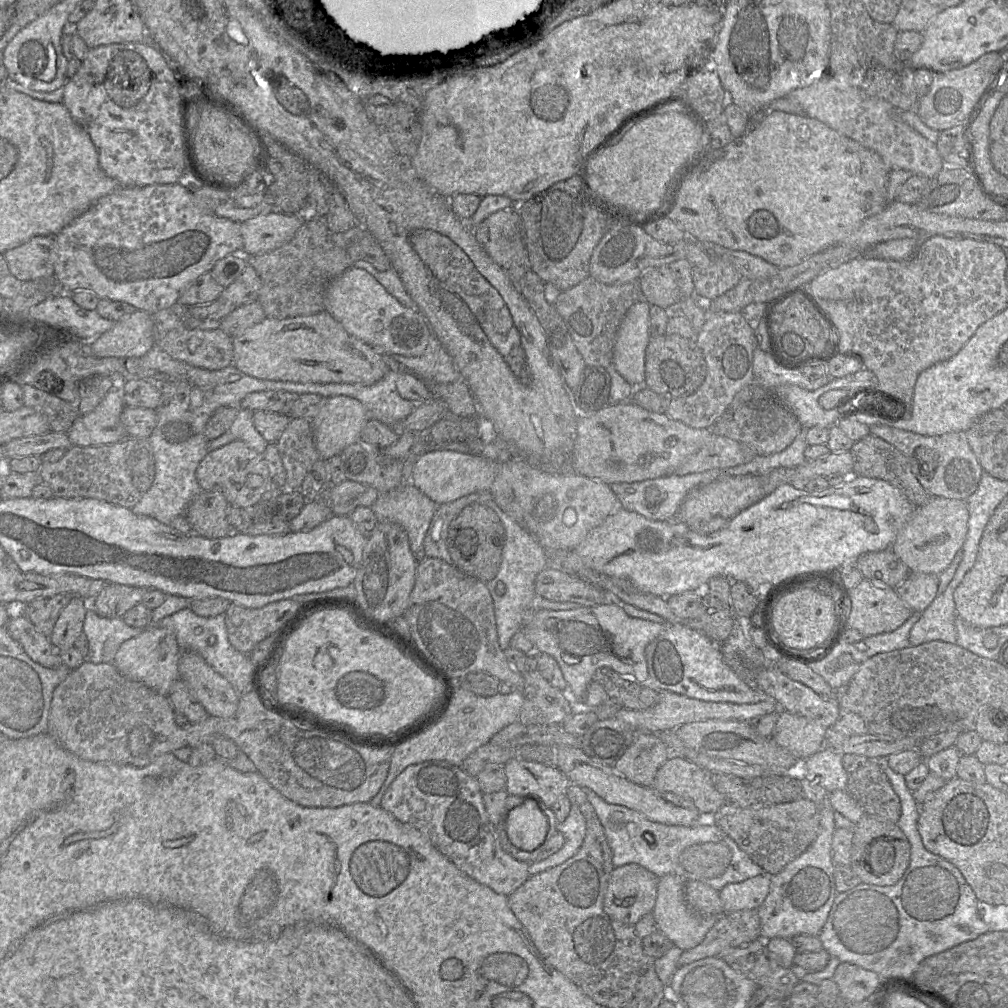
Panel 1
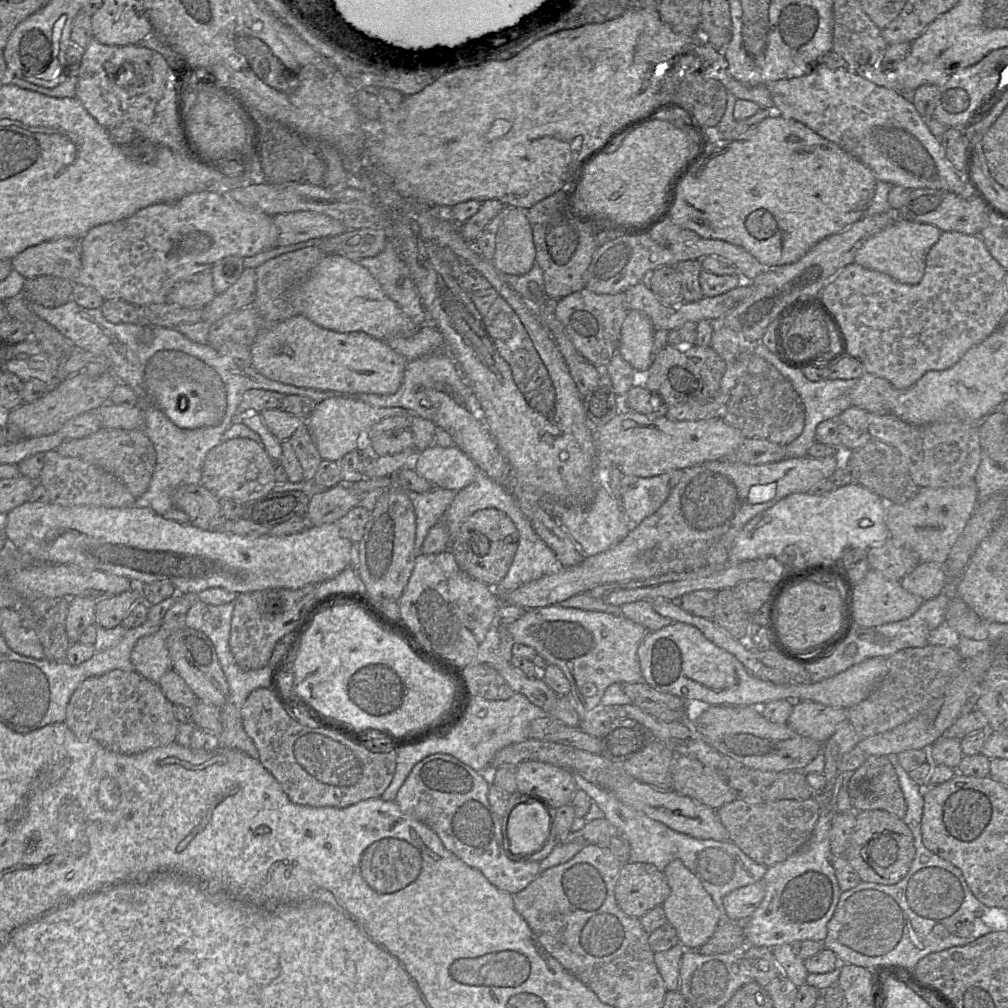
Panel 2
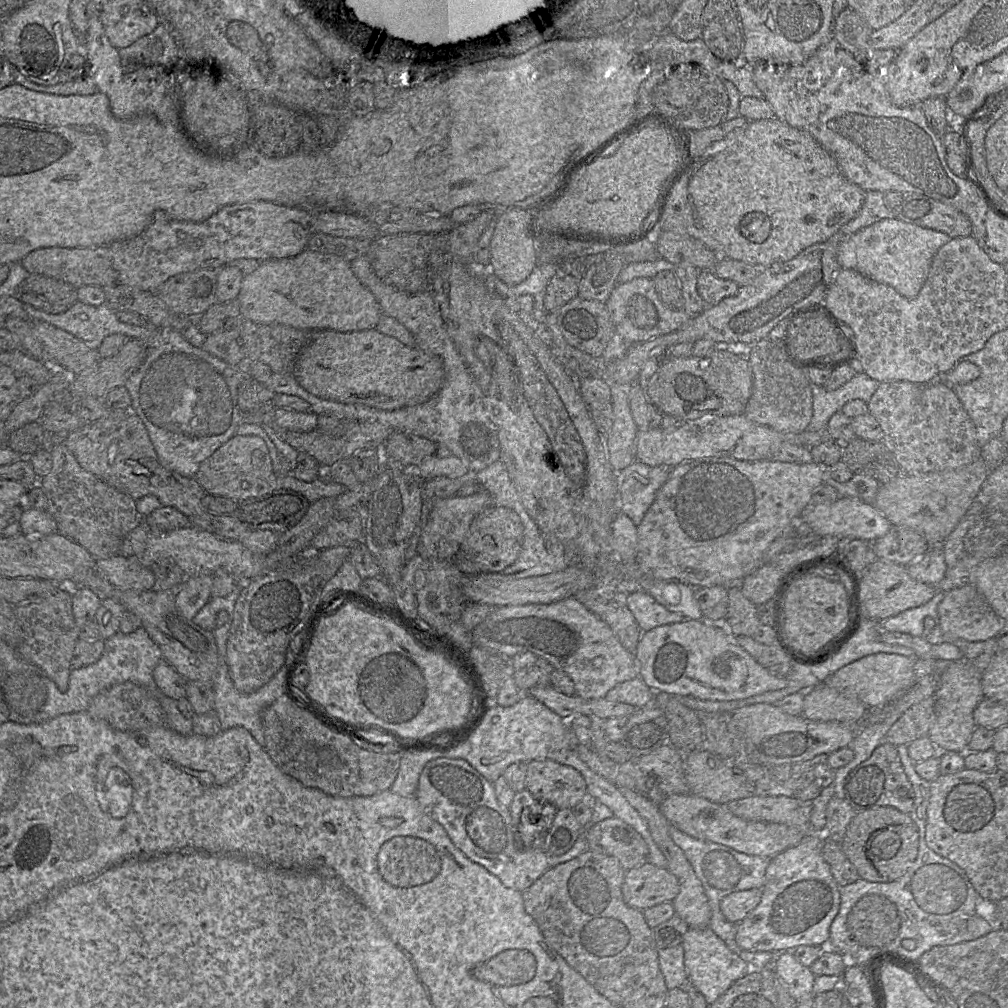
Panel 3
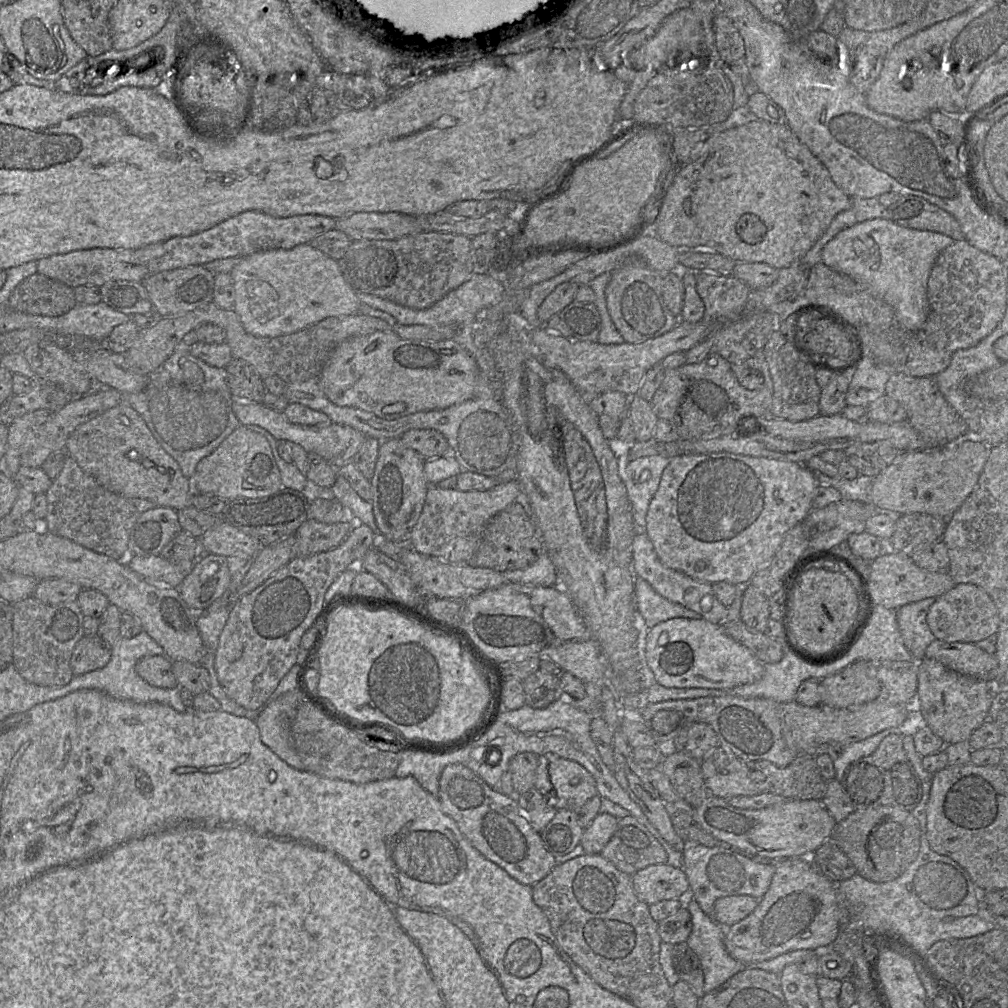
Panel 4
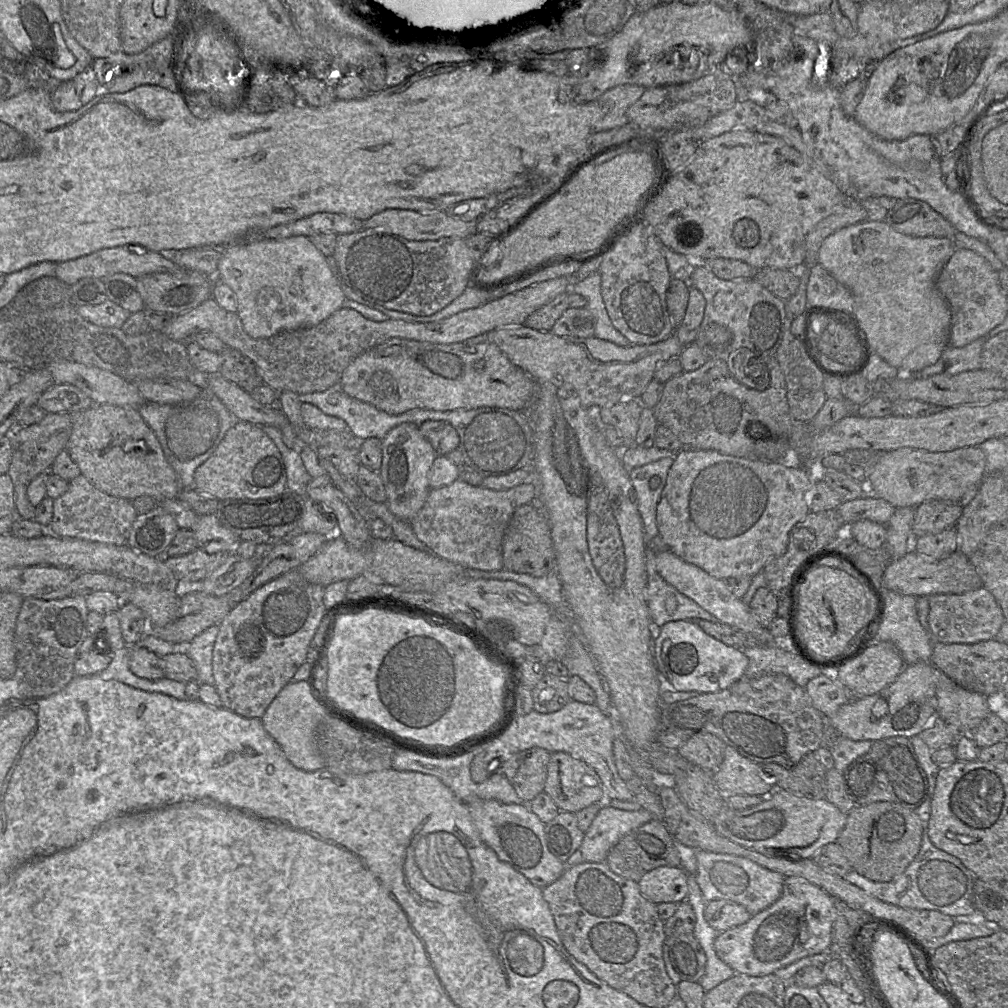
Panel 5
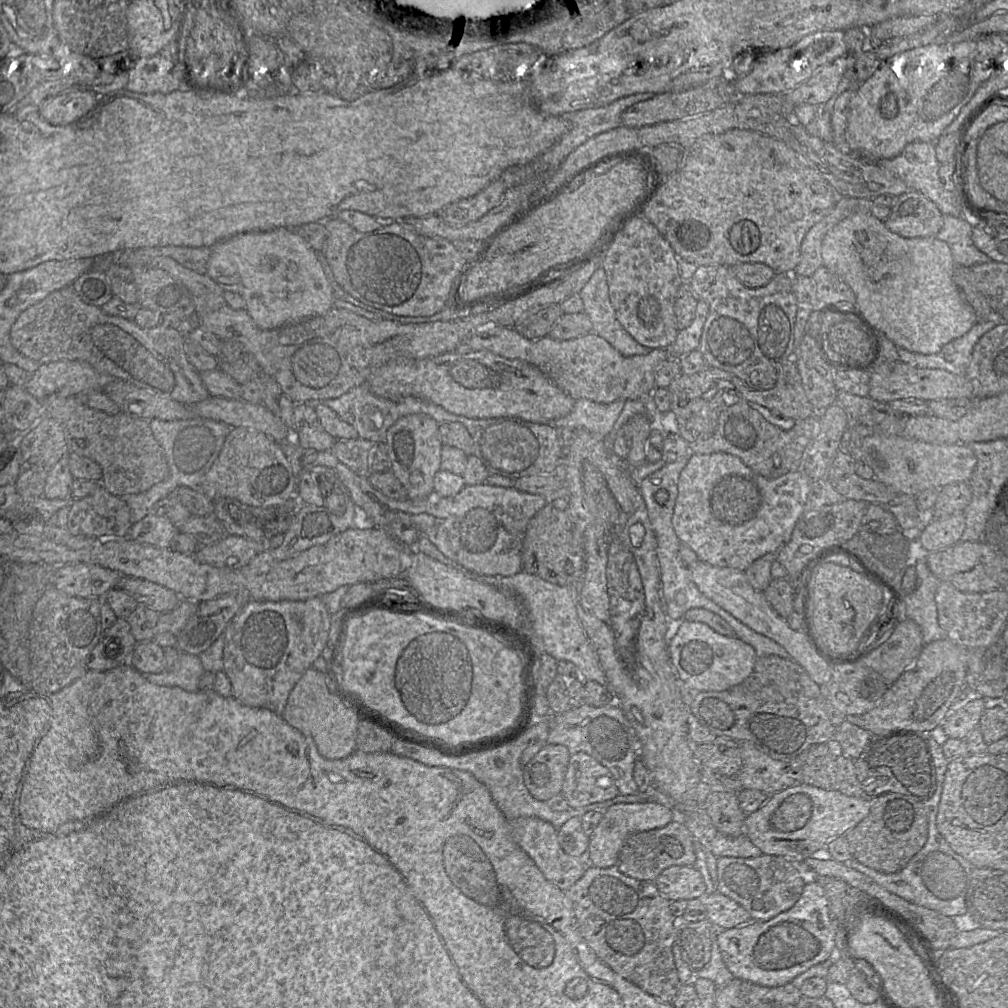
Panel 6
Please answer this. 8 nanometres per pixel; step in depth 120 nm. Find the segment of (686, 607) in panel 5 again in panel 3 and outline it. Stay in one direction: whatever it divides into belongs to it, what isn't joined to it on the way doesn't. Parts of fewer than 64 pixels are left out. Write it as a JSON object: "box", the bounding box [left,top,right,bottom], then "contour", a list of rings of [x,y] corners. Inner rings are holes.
{"box":[624,590,690,632],"contour":[[[643,590],[626,596],[624,605],[633,614],[642,632],[650,631],[663,625],[690,620],[680,613],[667,610]]]}

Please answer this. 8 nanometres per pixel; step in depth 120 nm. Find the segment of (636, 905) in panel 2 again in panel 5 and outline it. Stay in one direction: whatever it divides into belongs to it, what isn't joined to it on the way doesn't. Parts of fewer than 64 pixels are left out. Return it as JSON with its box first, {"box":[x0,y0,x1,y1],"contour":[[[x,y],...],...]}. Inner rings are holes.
{"box":[637,866,688,903],"contour":[[[661,866],[647,872],[637,882],[649,901],[681,903],[688,897],[688,873],[681,867]]]}

